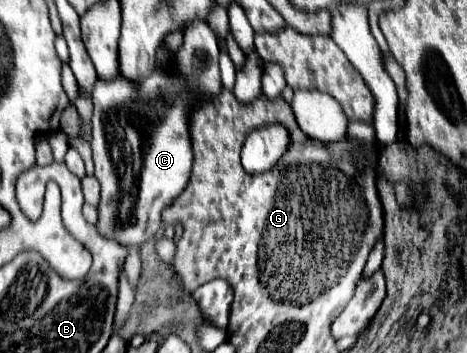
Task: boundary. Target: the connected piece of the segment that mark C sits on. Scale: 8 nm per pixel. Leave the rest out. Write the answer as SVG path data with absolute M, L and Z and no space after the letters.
M197 23L185 29L185 43L175 53L175 73L161 75L153 73L145 79L145 87L129 87L125 79L97 79L91 91L93 97L93 163L95 177L101 183L101 201L97 207L97 233L107 239L113 239L121 245L141 245L151 239L161 227L161 211L169 207L173 199L185 189L189 179L193 151L189 149L189 111L197 97L213 97L221 89L217 39L211 35L211 29L205 23Z

